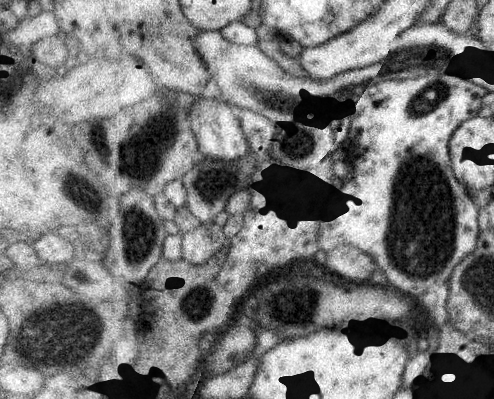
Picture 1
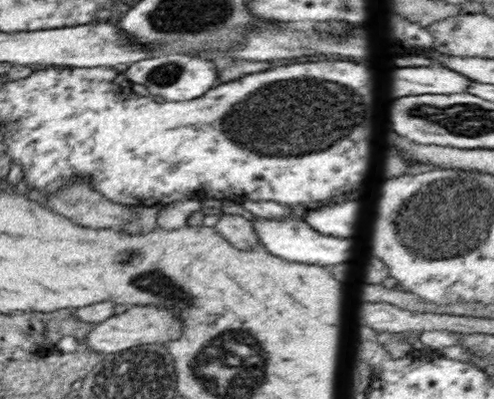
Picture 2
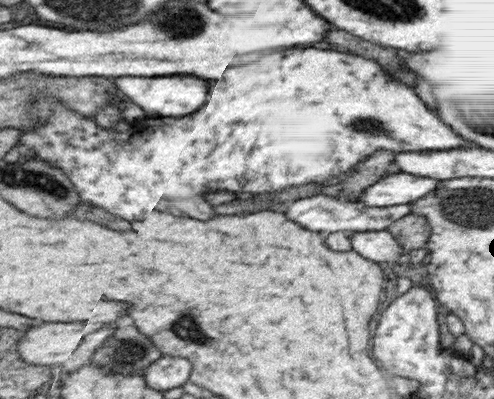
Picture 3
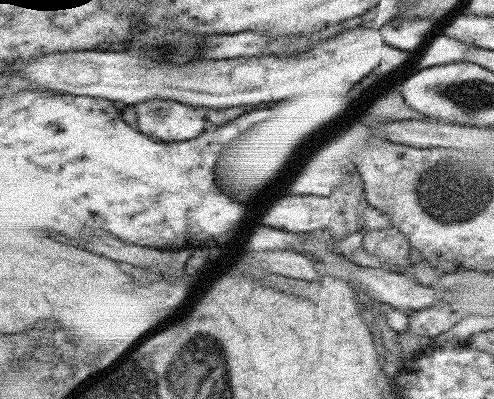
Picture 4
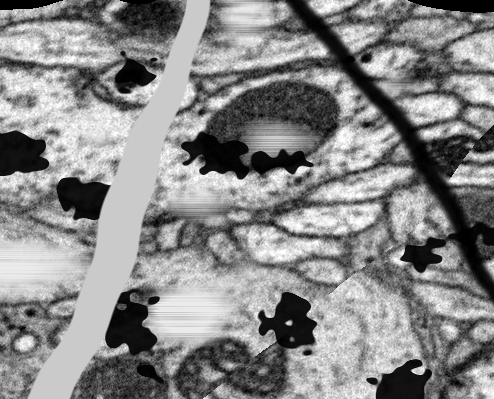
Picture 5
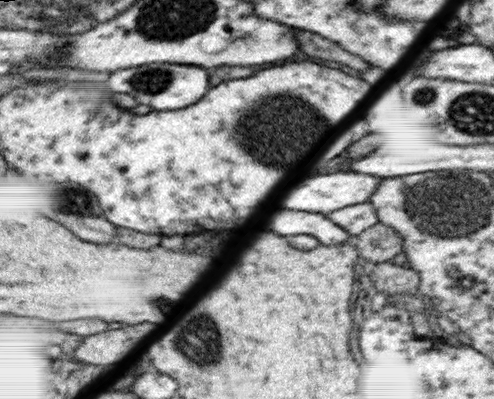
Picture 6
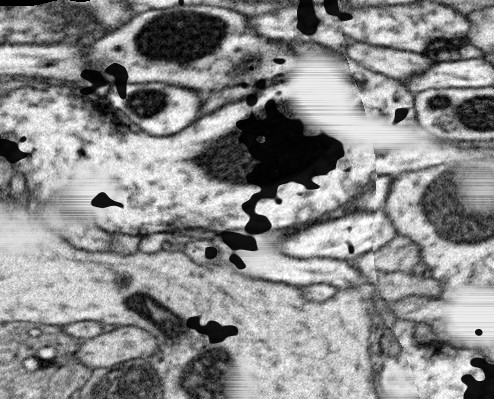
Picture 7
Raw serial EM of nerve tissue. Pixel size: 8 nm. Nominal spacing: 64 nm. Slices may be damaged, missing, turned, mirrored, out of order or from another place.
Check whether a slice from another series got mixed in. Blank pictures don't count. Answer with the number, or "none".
1

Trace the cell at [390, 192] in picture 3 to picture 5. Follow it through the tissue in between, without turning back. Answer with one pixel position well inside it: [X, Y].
[334, 220]

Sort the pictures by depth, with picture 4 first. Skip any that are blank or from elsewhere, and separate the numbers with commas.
4, 5, 2, 7, 6, 3

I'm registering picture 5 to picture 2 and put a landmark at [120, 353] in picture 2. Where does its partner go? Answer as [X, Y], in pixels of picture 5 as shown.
[111, 362]

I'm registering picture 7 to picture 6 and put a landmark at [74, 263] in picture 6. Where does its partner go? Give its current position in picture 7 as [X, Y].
[64, 270]

